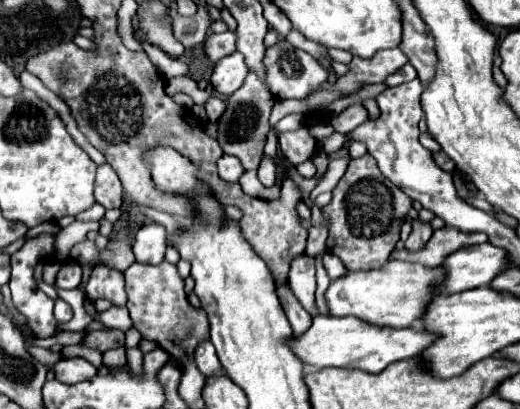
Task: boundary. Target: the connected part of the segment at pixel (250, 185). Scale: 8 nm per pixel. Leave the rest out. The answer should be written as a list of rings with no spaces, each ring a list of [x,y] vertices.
[[[244,171],[244,175],[240,177],[240,187],[246,195],[250,197],[258,197],[258,199],[278,199],[280,195],[280,187],[264,187],[258,177],[256,177],[256,171]]]

